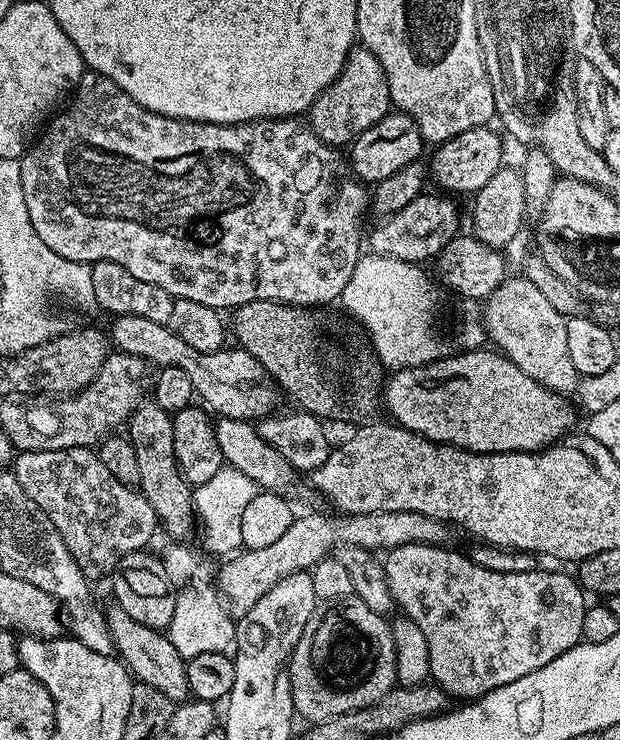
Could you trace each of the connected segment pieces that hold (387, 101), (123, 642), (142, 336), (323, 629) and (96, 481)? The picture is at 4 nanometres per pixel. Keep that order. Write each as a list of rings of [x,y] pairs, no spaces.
[[[354,46],[348,51],[338,78],[334,78],[334,82],[330,82],[330,86],[326,86],[326,90],[322,90],[320,97],[312,104],[310,123],[314,134],[322,138],[322,142],[333,146],[348,146],[358,138],[358,134],[370,130],[374,122],[382,122],[391,108],[392,99],[386,74],[378,58],[374,58],[368,48]]]
[[[115,602],[109,604],[109,608],[106,608],[106,623],[120,663],[139,683],[154,686],[154,690],[166,694],[166,698],[170,698],[173,702],[187,701],[190,696],[186,678],[188,666],[186,660],[168,640],[167,635],[161,629],[134,622],[134,618],[130,618],[130,614],[126,614],[126,610],[122,610],[119,604]]]
[[[118,316],[111,322],[110,340],[115,351],[134,354],[152,366],[178,366],[178,370],[186,370],[193,393],[199,399],[201,396],[205,400],[203,403],[217,417],[256,422],[277,411],[276,403],[281,396],[277,385],[268,371],[260,365],[258,358],[251,356],[245,348],[225,346],[216,352],[203,352],[194,350],[194,346],[186,346],[186,342],[182,342],[182,338],[178,338],[178,334],[174,334],[169,325],[150,322],[150,318]]]
[[[354,594],[321,603],[306,622],[302,638],[298,638],[292,658],[288,661],[287,670],[292,683],[292,706],[299,719],[301,716],[307,722],[321,724],[324,720],[359,708],[371,708],[397,687],[396,655],[389,621],[381,613],[370,610],[370,606],[366,606],[366,602]]]
[[[92,448],[21,452],[13,459],[12,471],[22,490],[46,514],[58,534],[62,535],[71,557],[90,582],[96,582],[100,578],[107,579],[126,554],[143,551],[155,532],[158,532],[159,520],[149,500],[142,492],[119,482],[103,465],[99,453]]]

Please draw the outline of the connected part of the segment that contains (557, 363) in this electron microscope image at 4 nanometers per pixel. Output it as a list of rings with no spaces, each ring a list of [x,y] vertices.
[[[516,274],[513,280],[512,277],[505,278],[488,295],[488,299],[483,301],[482,308],[484,308],[484,316],[482,315],[484,330],[487,339],[496,343],[493,344],[495,351],[510,362],[514,362],[514,366],[518,366],[522,374],[534,378],[534,382],[538,382],[543,388],[561,394],[575,393],[578,373],[574,361],[570,358],[570,345],[566,338],[568,320],[561,312],[554,310],[554,306],[550,306],[550,301],[540,293],[538,286],[534,286],[534,282],[530,282],[522,274]]]

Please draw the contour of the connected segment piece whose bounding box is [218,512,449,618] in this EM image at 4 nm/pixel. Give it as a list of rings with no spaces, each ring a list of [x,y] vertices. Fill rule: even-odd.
[[[308,512],[304,517],[293,519],[290,530],[271,546],[244,548],[231,558],[225,559],[220,568],[218,591],[233,617],[245,616],[254,607],[254,602],[266,594],[282,578],[295,572],[308,572],[320,560],[335,549],[337,544],[349,544],[365,548],[367,552],[386,554],[391,548],[407,544],[434,544],[444,546],[448,541],[449,525],[433,516],[417,512],[371,512],[365,516],[323,516],[320,512]]]

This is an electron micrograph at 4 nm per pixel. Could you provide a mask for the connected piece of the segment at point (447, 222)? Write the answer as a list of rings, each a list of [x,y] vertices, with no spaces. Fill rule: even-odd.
[[[421,194],[418,198],[414,198],[414,202],[410,202],[410,206],[402,206],[402,210],[377,223],[380,225],[372,232],[372,246],[370,246],[373,253],[419,265],[427,256],[435,258],[443,252],[444,247],[461,231],[460,212],[452,201],[455,199],[444,194],[428,195]]]

